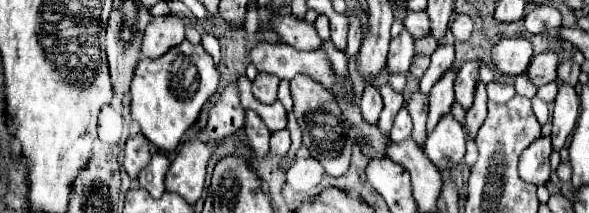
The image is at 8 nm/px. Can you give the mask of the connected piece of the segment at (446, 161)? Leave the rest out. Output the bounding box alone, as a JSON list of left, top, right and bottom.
[424,113,466,171]

